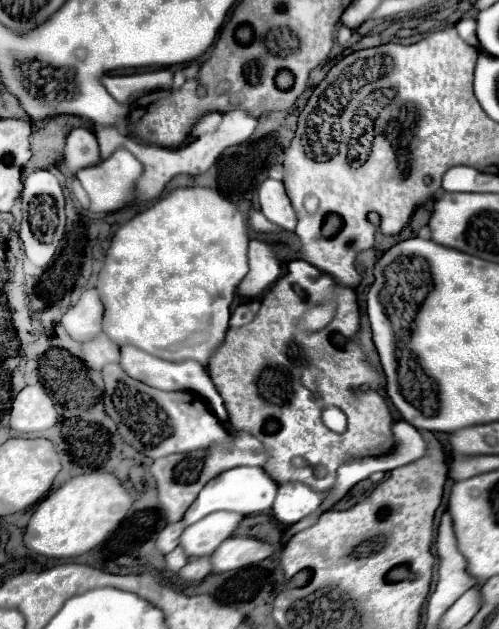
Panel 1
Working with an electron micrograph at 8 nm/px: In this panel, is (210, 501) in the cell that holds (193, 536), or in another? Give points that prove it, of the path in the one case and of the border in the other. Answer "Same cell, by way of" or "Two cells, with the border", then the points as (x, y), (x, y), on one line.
Two cells, with the border (190, 525), (207, 517), (210, 513), (220, 511), (240, 513), (244, 517)

